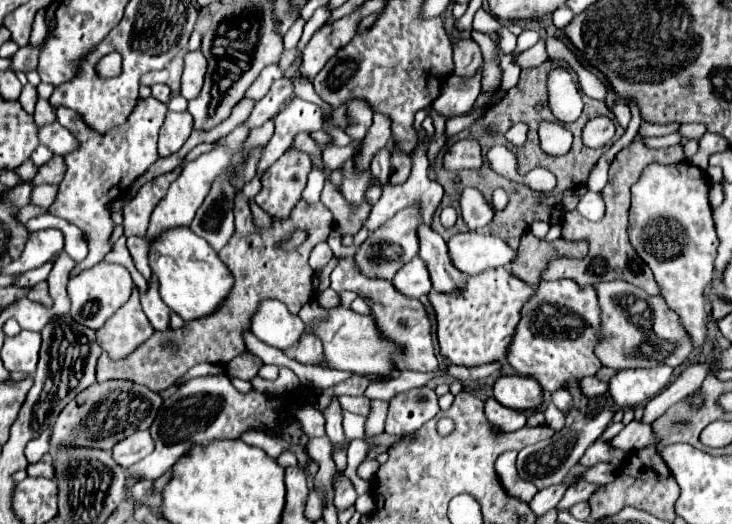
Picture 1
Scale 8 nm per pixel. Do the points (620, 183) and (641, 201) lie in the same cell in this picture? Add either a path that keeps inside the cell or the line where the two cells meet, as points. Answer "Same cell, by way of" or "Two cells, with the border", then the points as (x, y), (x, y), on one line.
Two cells, with the border (655, 280), (650, 267), (638, 256), (628, 236), (631, 187), (640, 179), (642, 170), (651, 163), (668, 165), (688, 160)

